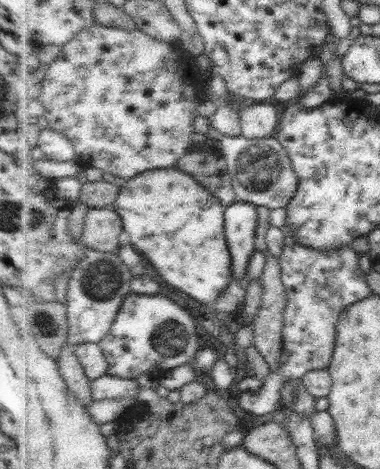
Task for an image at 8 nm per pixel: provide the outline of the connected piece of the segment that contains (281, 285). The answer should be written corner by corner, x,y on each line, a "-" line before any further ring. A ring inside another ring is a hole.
269,254
262,281
265,288
263,307
253,323
255,345
268,359
273,372
277,372
283,367
285,314
289,304
287,286
283,281
281,257

